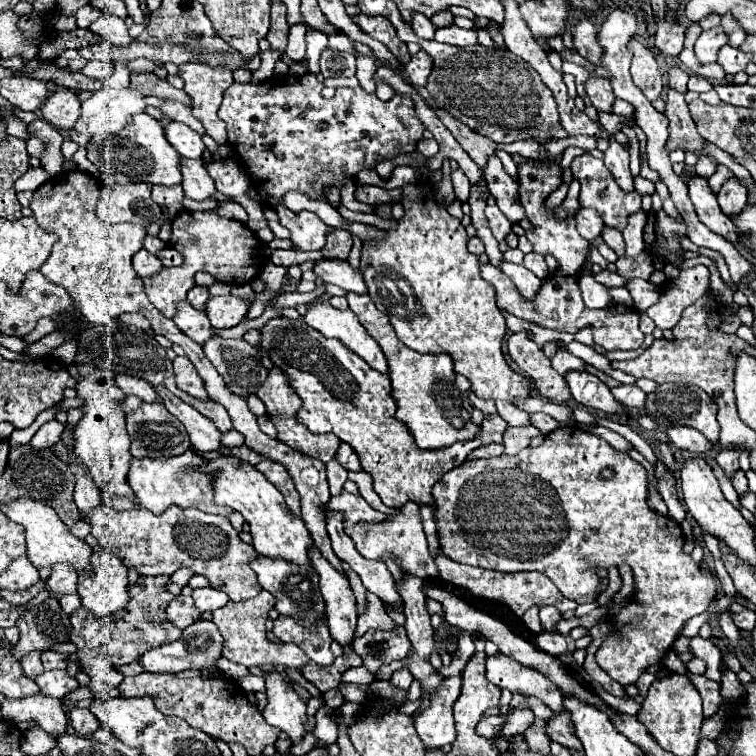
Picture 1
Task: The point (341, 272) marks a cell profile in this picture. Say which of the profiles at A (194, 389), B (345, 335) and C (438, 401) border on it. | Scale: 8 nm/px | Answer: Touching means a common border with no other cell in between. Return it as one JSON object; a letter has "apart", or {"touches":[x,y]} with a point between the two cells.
{"A":"apart","B":"apart","C":{"touches":[357,292]}}

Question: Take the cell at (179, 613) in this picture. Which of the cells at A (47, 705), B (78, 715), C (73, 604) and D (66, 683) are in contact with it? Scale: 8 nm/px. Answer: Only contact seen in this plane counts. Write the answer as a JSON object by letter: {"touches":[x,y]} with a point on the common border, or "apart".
{"A":"apart","B":"apart","C":"apart","D":"apart"}

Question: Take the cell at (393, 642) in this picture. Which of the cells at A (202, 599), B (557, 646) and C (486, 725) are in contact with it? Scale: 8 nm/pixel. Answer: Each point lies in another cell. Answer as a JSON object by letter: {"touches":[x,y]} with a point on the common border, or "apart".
{"A":"apart","B":"apart","C":"apart"}

